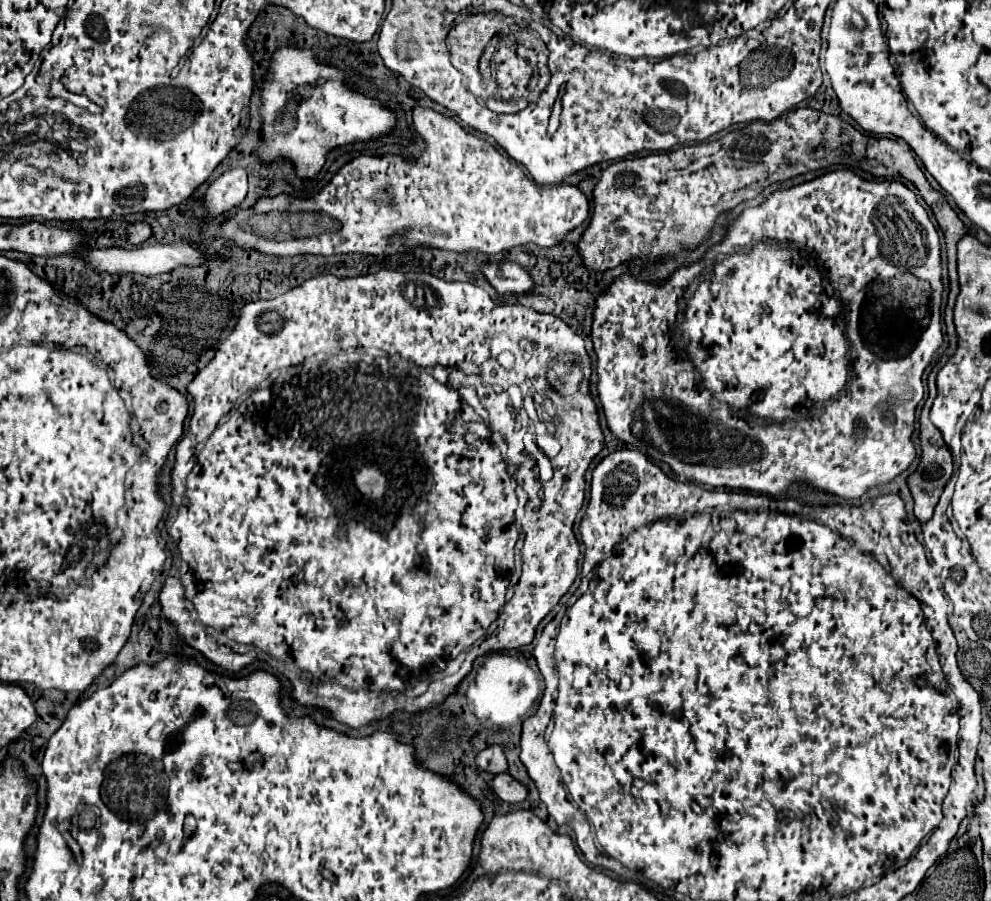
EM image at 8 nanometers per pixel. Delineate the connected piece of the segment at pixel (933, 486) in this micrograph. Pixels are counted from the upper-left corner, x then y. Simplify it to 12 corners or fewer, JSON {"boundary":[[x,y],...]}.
{"boundary":[[920,416],[922,458],[908,478],[914,514],[928,522],[954,472],[952,454]]}

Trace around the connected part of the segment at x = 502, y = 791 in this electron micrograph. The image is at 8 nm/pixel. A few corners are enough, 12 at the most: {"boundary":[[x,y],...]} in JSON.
{"boundary":[[496,774],[494,792],[504,802],[524,802],[528,786],[510,774]]}

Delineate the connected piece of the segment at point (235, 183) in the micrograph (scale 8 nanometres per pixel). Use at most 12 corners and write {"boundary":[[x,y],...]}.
{"boundary":[[230,168],[204,194],[208,216],[238,206],[246,170]]}

